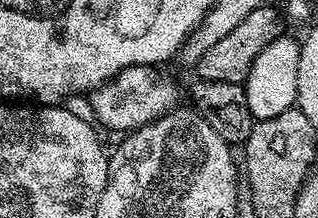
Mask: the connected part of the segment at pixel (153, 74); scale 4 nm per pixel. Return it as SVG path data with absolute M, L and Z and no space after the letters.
M150 64L129 66L96 88L89 96L91 112L96 120L94 123L100 129L108 128L111 132L119 132L118 134L130 134L138 128L152 124L167 112L175 111L181 104L179 88L169 77L162 76L159 72L162 71Z

